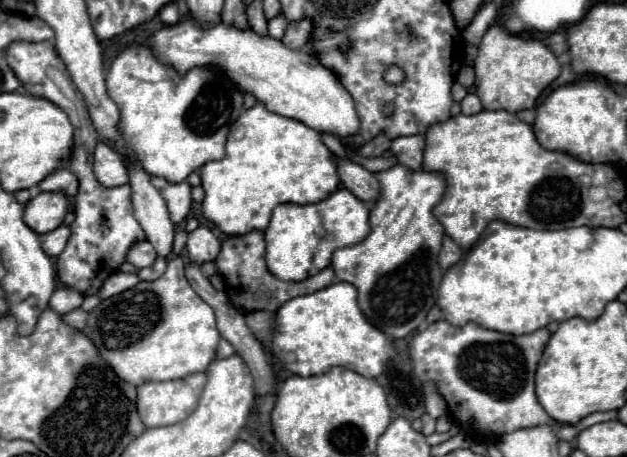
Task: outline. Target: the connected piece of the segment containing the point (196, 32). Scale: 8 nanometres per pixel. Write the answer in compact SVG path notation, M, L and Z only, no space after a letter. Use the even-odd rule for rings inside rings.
M193 19L155 31L145 45L153 47L157 59L173 63L181 75L185 75L189 67L221 67L221 71L241 87L241 93L251 93L257 101L265 103L269 111L297 119L315 131L327 131L337 137L349 137L359 131L359 119L351 95L337 75L325 69L307 47L291 51L277 39L259 37L253 29L241 31L223 23L211 29L201 29Z

